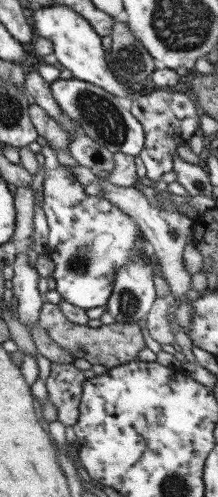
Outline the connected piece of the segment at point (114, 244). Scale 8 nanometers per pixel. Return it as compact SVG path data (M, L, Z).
M41 147L44 156L44 180L42 183L42 210L48 225L48 238L45 253L54 263L52 277L55 281L55 290L67 303L87 310L91 307L103 307L109 299L116 271L122 265L130 262L145 252L145 239L136 226L136 223L126 213L123 213L115 204L107 201L102 195L87 196L82 185L74 175L63 165L57 162L55 151Z

